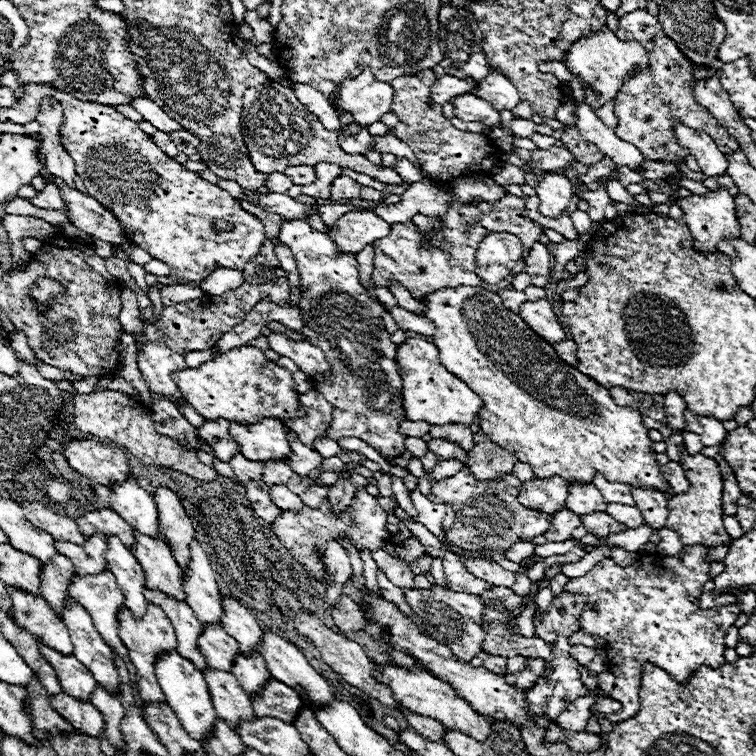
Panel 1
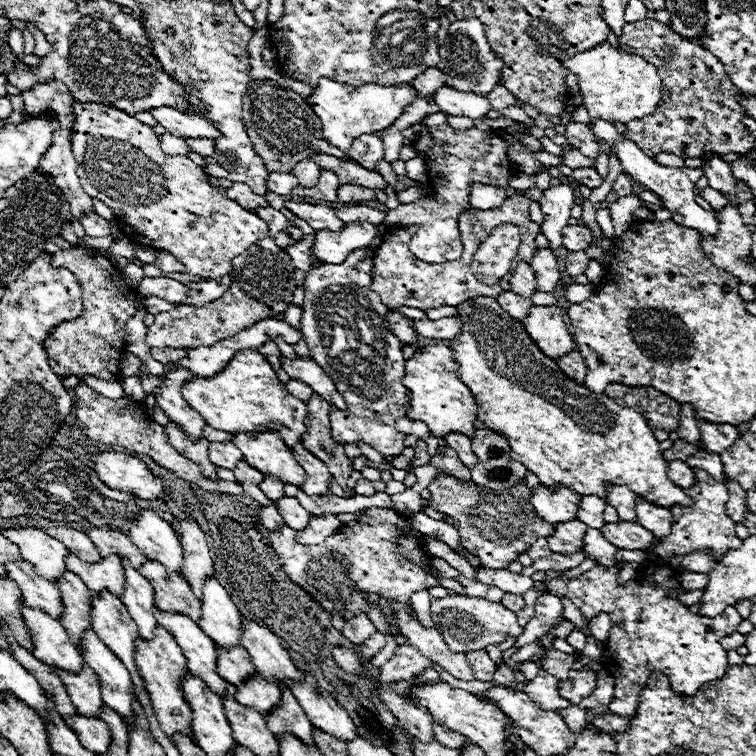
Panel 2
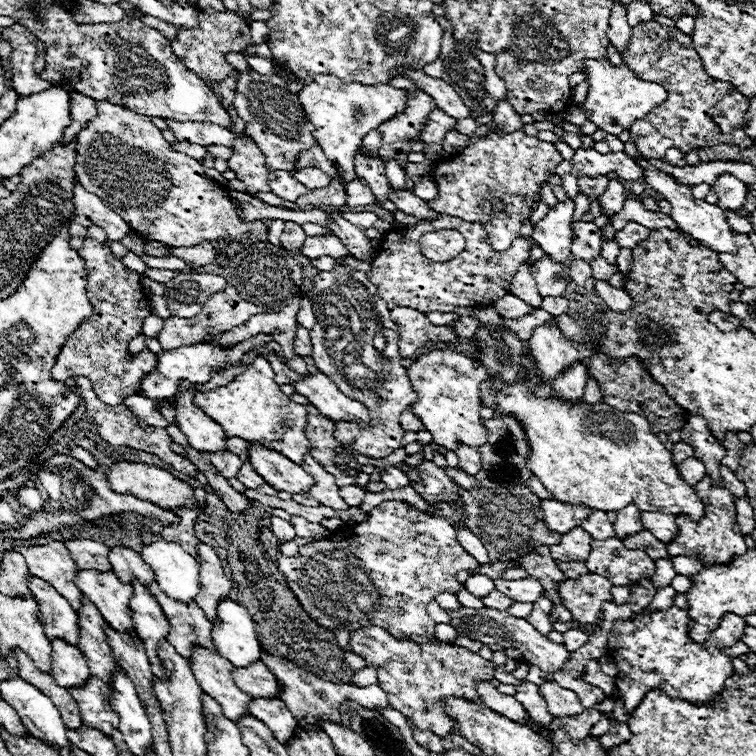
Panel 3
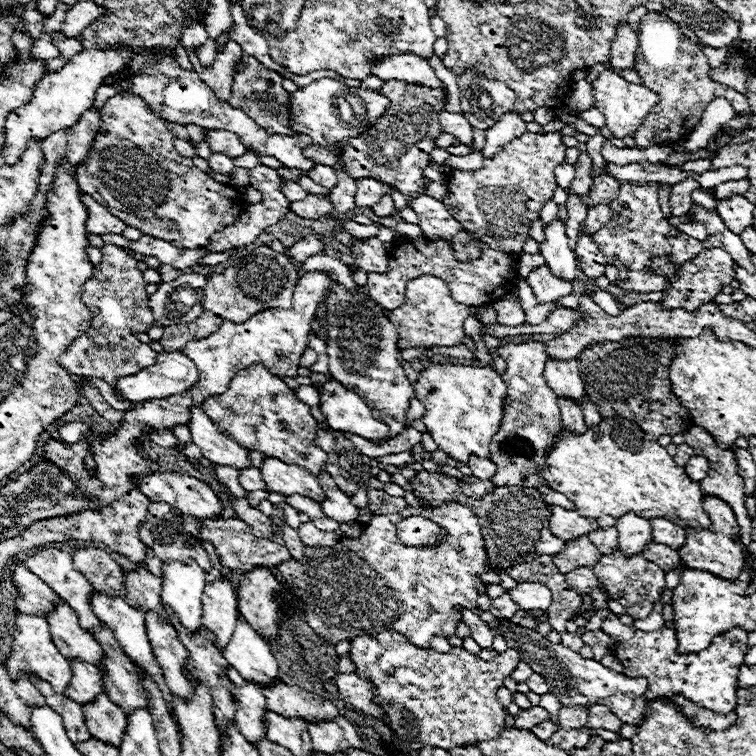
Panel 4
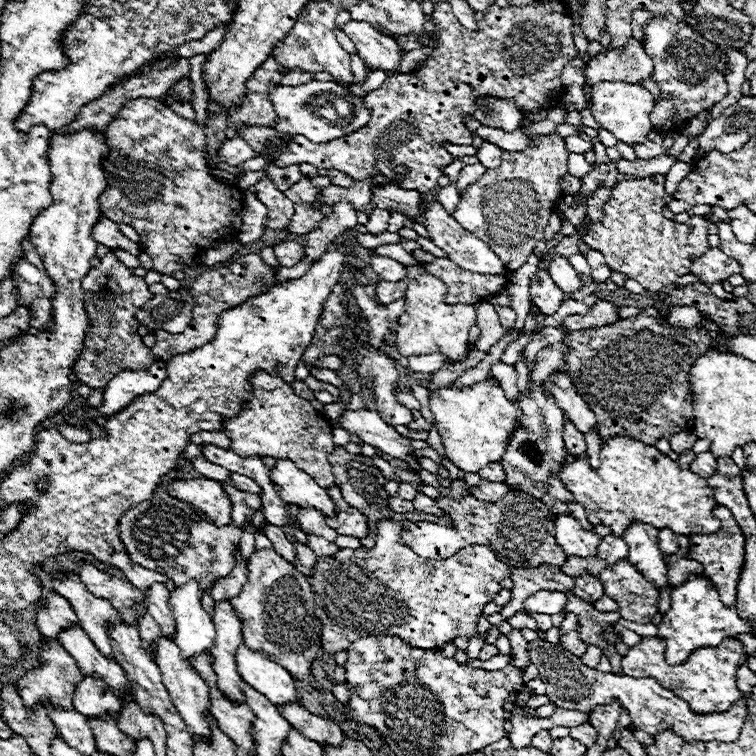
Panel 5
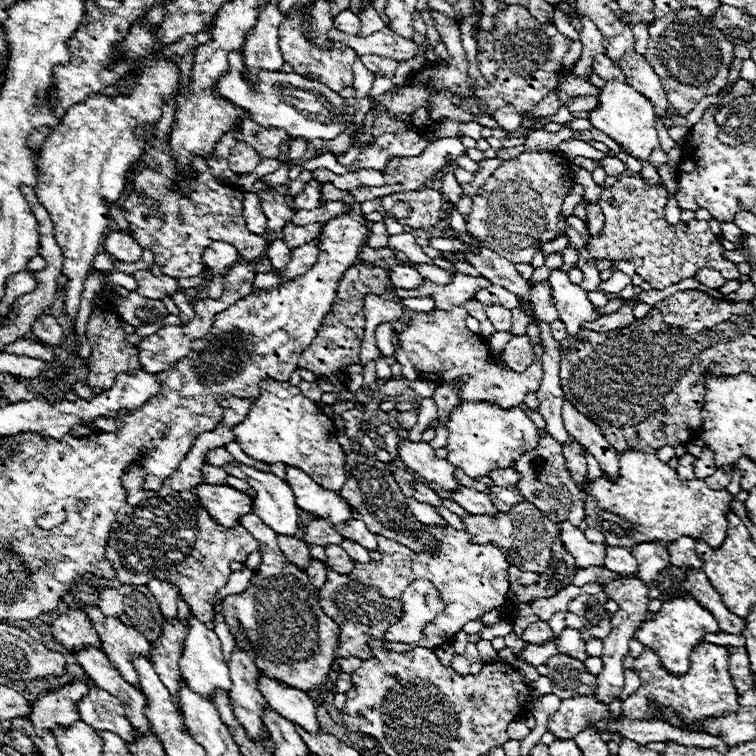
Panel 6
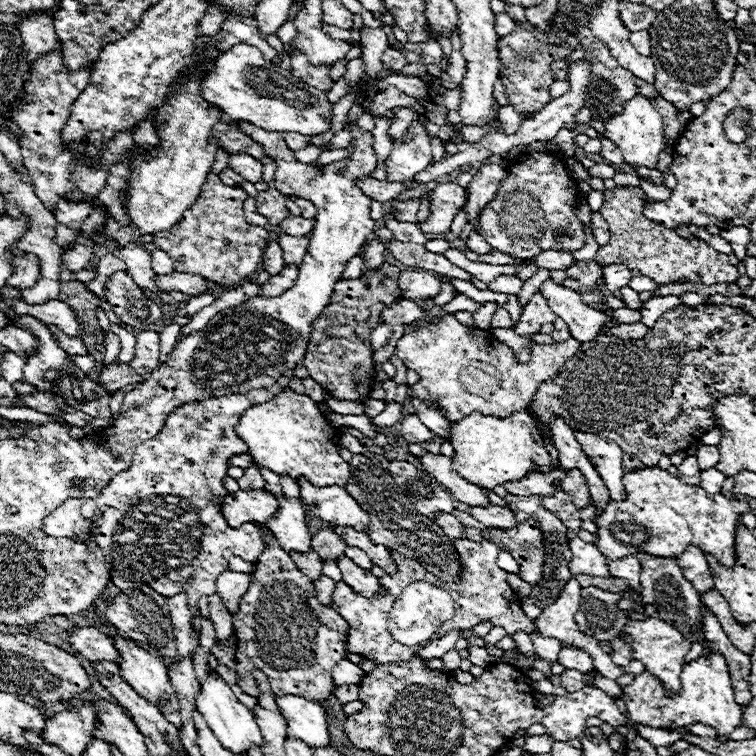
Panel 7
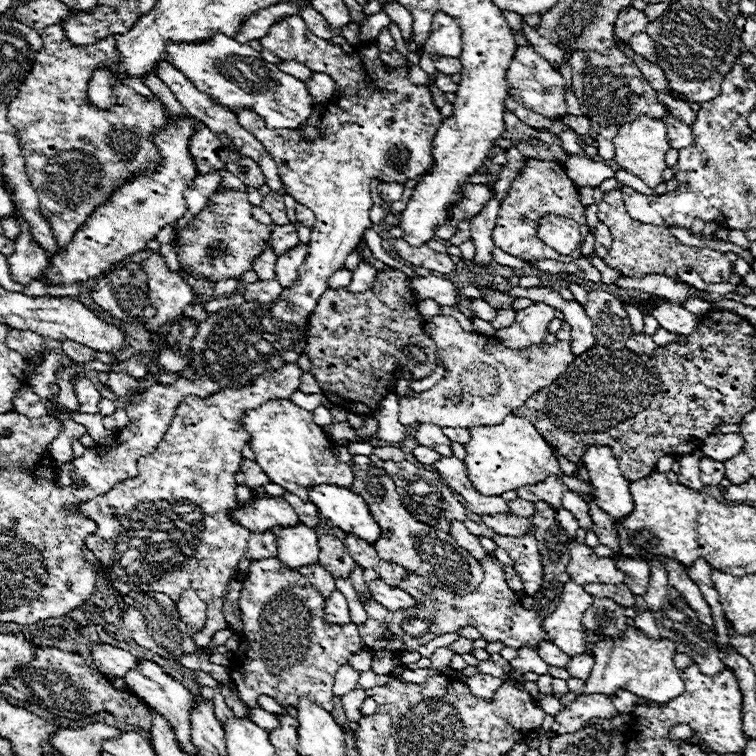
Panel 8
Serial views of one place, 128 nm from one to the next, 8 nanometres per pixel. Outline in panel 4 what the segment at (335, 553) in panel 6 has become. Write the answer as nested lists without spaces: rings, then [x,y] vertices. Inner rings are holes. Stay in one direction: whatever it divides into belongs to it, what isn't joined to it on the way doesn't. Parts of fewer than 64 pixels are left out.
[[[306,522],[306,524],[302,524],[300,526],[300,538],[302,538],[302,542],[306,544],[306,546],[336,546],[338,544],[338,540],[336,540],[336,534],[334,532],[322,532],[322,530],[318,530],[312,522]]]

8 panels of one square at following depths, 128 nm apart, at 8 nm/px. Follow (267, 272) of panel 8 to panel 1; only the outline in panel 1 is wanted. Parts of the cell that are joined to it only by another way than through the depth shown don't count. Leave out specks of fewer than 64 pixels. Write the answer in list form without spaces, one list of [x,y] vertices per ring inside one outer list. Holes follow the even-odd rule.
[[[348,212],[336,220],[334,228],[328,232],[330,240],[340,248],[340,252],[358,254],[366,244],[388,236],[390,226],[372,212]]]

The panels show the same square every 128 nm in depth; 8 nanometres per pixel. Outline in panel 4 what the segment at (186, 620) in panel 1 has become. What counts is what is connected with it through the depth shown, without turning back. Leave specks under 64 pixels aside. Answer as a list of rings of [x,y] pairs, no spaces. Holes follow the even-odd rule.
[[[234,668],[228,670],[228,678],[232,682],[232,694],[238,702],[236,728],[240,728],[246,740],[256,744],[256,740],[266,738],[268,730],[268,724],[264,724],[264,712],[268,710],[266,698],[258,686],[248,684]]]

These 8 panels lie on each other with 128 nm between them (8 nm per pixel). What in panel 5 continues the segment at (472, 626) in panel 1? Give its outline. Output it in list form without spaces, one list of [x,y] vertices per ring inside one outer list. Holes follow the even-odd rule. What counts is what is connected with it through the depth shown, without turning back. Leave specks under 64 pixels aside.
[[[546,640],[530,642],[530,662],[538,666],[540,678],[546,682],[548,698],[566,710],[582,710],[592,712],[596,704],[610,704],[618,700],[622,706],[628,708],[630,720],[636,728],[656,734],[662,730],[672,730],[680,734],[684,740],[722,740],[722,742],[736,742],[744,720],[748,716],[746,698],[732,704],[728,712],[712,712],[712,714],[694,714],[690,706],[674,696],[670,690],[662,688],[652,678],[632,678],[632,676],[618,676],[618,674],[604,674],[594,668],[588,668],[576,658],[572,652],[562,648],[560,644],[548,644]]]

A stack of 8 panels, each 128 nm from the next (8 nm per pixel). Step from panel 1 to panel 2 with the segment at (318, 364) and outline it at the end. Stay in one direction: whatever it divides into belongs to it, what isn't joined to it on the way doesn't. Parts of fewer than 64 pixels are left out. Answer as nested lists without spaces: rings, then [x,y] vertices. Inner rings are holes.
[[[282,358],[282,368],[284,368],[284,372],[288,372],[290,378],[296,378],[296,380],[308,384],[314,394],[324,396],[324,400],[328,400],[328,404],[332,404],[332,408],[344,408],[346,402],[344,402],[342,394],[336,390],[330,376],[312,358],[304,358],[304,360],[302,358],[296,358],[296,360]]]

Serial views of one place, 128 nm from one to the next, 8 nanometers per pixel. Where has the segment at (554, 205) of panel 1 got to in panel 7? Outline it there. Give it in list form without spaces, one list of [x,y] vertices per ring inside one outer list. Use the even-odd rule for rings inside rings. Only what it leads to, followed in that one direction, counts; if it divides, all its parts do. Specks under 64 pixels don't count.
[[[546,280],[538,290],[546,298],[552,312],[556,312],[556,316],[568,324],[574,340],[584,344],[584,342],[596,338],[600,326],[606,322],[606,316],[602,316],[602,312],[586,306],[580,300],[578,292],[574,292],[566,286],[558,286],[552,280]],[[620,308],[620,310],[614,310],[612,312],[614,318],[618,318],[620,322],[624,324],[632,324],[632,322],[640,322],[642,320],[642,314],[638,310],[630,310],[630,308]]]

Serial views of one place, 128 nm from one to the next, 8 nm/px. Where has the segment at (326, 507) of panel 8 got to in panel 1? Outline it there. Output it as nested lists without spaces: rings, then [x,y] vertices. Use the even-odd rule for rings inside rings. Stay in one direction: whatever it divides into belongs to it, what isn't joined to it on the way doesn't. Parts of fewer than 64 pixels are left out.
[[[266,418],[250,426],[230,422],[230,436],[238,442],[240,454],[252,462],[286,460],[290,456],[286,428],[276,418]]]

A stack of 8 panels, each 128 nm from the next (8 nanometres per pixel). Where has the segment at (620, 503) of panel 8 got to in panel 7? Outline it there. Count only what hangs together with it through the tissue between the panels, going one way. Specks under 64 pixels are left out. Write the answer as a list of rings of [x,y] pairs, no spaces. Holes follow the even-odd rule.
[[[576,432],[576,440],[584,448],[588,460],[596,468],[598,476],[604,480],[604,486],[610,492],[612,500],[624,500],[624,484],[622,484],[622,450],[614,442],[606,442],[594,434]]]

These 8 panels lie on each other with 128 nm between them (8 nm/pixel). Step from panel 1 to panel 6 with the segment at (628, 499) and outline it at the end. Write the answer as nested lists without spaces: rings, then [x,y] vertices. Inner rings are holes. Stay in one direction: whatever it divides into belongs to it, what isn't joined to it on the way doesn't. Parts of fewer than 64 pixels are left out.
[[[644,542],[634,546],[630,552],[638,560],[638,576],[648,584],[650,600],[668,602],[676,596],[684,596],[684,572],[670,564],[670,556],[662,544]]]

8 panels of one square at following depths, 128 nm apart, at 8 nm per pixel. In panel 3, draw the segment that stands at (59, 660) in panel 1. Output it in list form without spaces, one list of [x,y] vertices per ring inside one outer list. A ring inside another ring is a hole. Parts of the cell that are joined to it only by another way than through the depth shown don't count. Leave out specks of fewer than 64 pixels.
[[[92,676],[86,682],[86,686],[70,688],[70,692],[72,692],[72,698],[80,704],[80,714],[82,714],[84,726],[96,728],[96,730],[104,732],[106,736],[110,736],[112,730],[118,728],[120,716],[110,706],[110,690],[102,680]]]

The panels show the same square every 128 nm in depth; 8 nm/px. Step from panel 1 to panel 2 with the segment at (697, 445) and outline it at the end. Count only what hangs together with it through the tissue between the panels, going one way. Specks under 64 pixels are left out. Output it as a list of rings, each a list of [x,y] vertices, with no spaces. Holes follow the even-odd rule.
[[[676,440],[674,444],[672,444],[672,448],[668,448],[668,450],[664,450],[664,458],[666,460],[686,460],[686,458],[690,458],[690,456],[694,456],[698,452],[698,448],[694,446],[694,444],[688,444],[686,440]]]

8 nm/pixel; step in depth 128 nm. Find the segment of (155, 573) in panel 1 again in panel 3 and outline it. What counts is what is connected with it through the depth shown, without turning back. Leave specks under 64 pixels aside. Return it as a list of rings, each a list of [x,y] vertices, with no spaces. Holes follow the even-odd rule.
[[[156,582],[150,586],[152,596],[156,596],[156,602],[162,606],[164,614],[170,620],[168,642],[176,648],[176,652],[180,652],[180,656],[184,656],[188,662],[192,660],[192,648],[196,644],[200,644],[202,648],[212,648],[212,652],[216,652],[212,642],[212,622],[196,606],[196,602],[174,602],[158,588]]]

